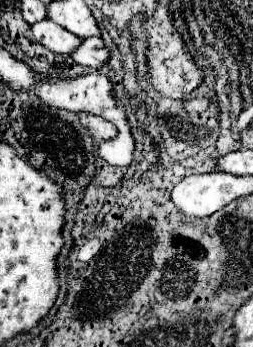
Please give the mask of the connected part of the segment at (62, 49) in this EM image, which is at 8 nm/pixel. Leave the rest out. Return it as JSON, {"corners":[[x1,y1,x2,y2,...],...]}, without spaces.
{"corners":[[49,19,33,23,31,33,37,43,41,43,43,47,47,47,53,53,71,53,81,41,77,35,69,33,67,29,61,29,59,25,55,25]]}

